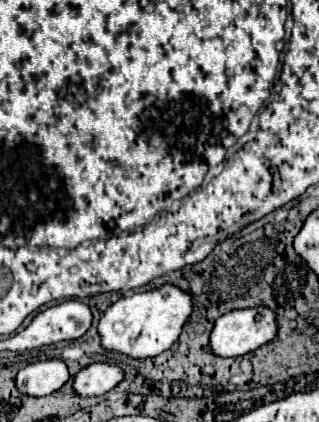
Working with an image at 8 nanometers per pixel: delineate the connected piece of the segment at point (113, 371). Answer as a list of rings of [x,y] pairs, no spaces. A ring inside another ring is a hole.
[[[95,362],[81,368],[73,376],[73,392],[77,396],[101,396],[123,380],[123,372],[115,364]]]

